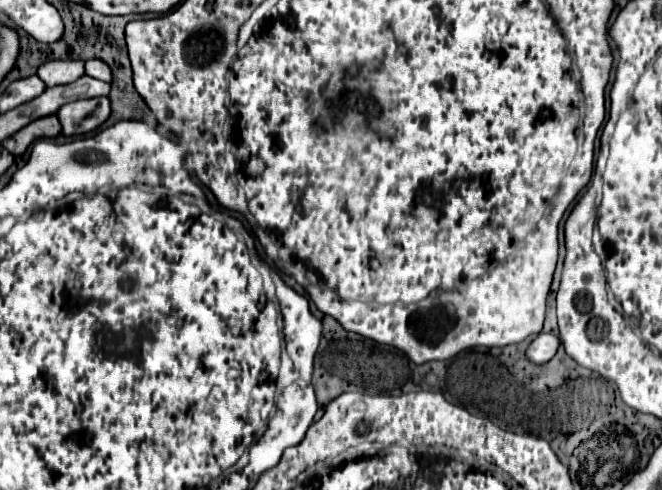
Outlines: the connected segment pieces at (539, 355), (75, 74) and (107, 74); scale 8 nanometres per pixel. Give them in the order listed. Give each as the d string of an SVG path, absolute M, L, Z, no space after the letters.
M540 333L540 335L530 343L526 355L528 355L528 359L534 361L534 363L546 363L546 361L550 361L550 359L556 355L558 347L560 347L560 337L548 335L548 333Z
M48 61L38 69L38 77L46 87L74 83L84 75L84 61Z
M98 59L86 61L86 75L88 77L94 77L94 79L100 79L100 81L106 81L106 83L112 81L110 67L104 61L98 61Z

